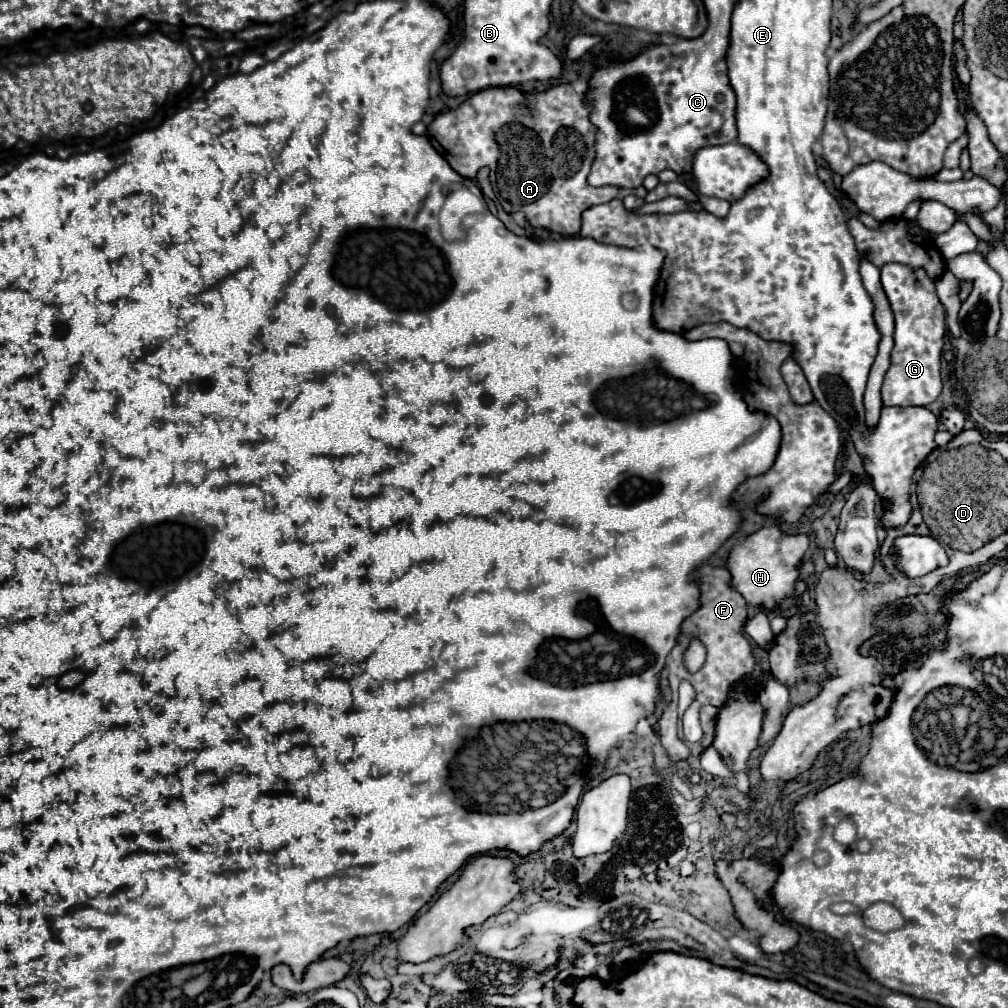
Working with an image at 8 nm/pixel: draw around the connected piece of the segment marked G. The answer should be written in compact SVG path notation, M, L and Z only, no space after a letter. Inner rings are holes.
M885 264L881 284L895 314L895 346L891 366L881 386L883 406L929 406L941 394L941 352L945 344L945 308L935 292L935 282L923 268Z

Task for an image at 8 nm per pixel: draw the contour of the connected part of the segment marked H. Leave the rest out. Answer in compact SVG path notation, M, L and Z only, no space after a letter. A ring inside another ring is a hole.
M765 526L745 538L745 542L735 544L727 558L727 570L731 572L731 588L735 588L747 604L775 608L781 606L785 596L793 592L797 580L797 568L801 556L807 550L809 538L805 534L787 536L777 526Z

